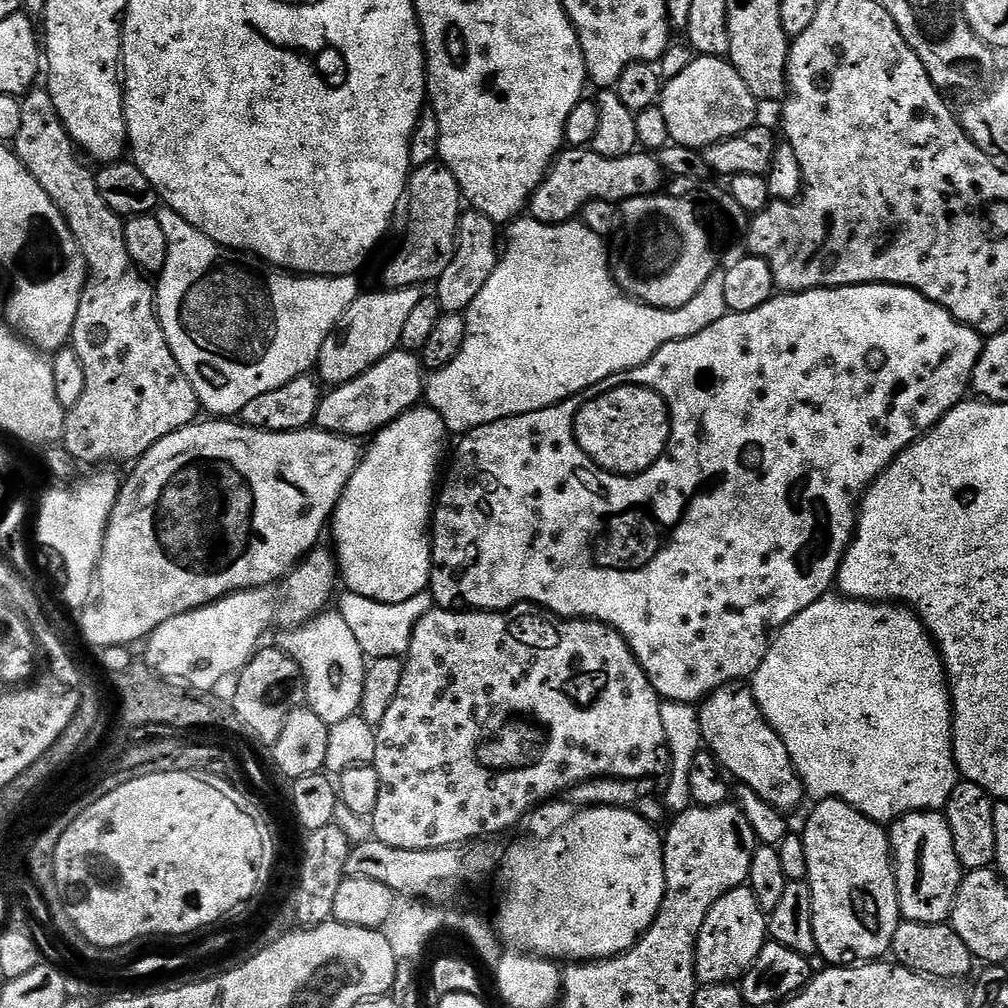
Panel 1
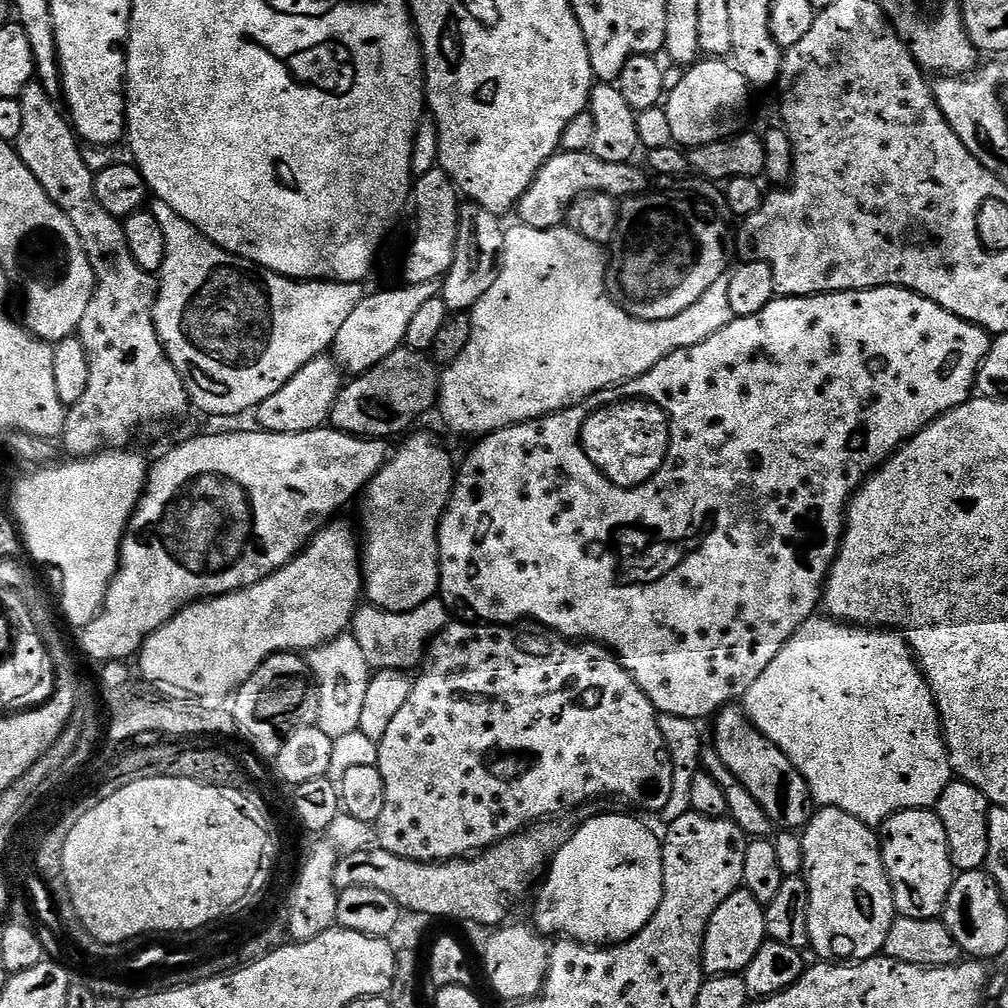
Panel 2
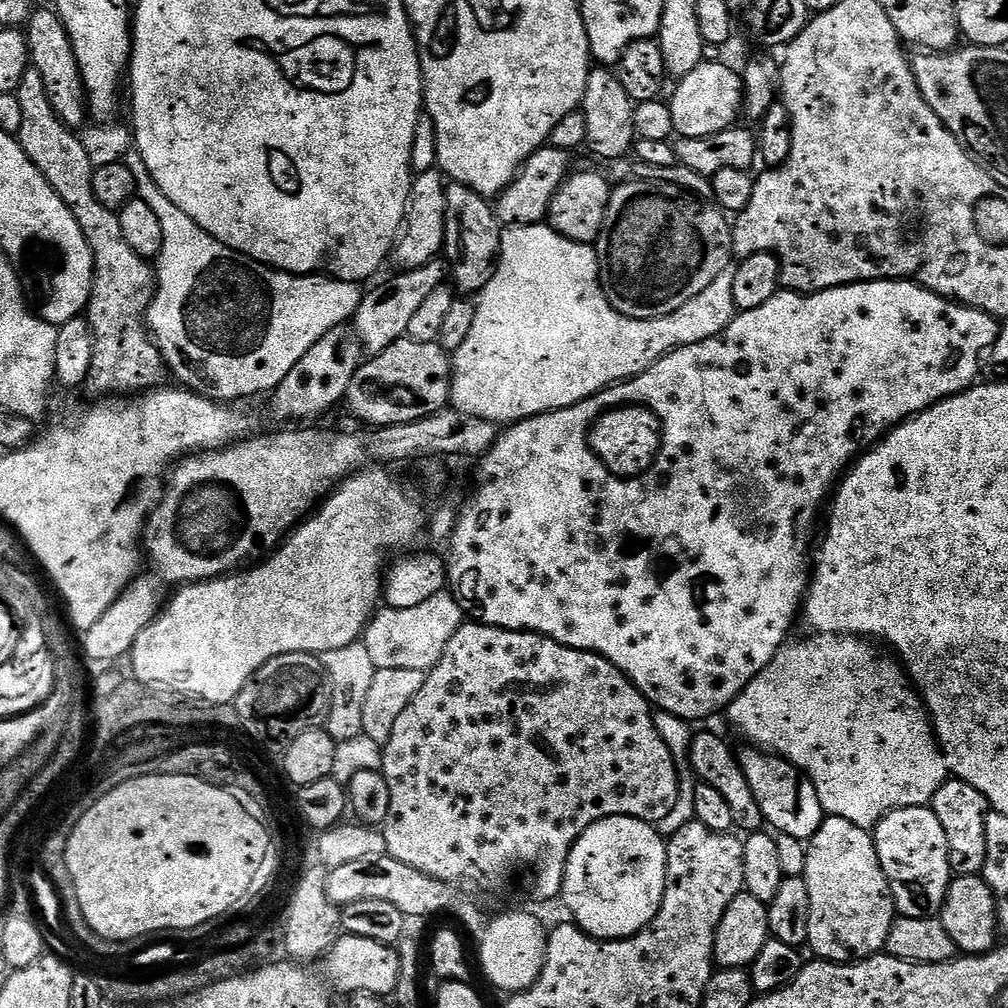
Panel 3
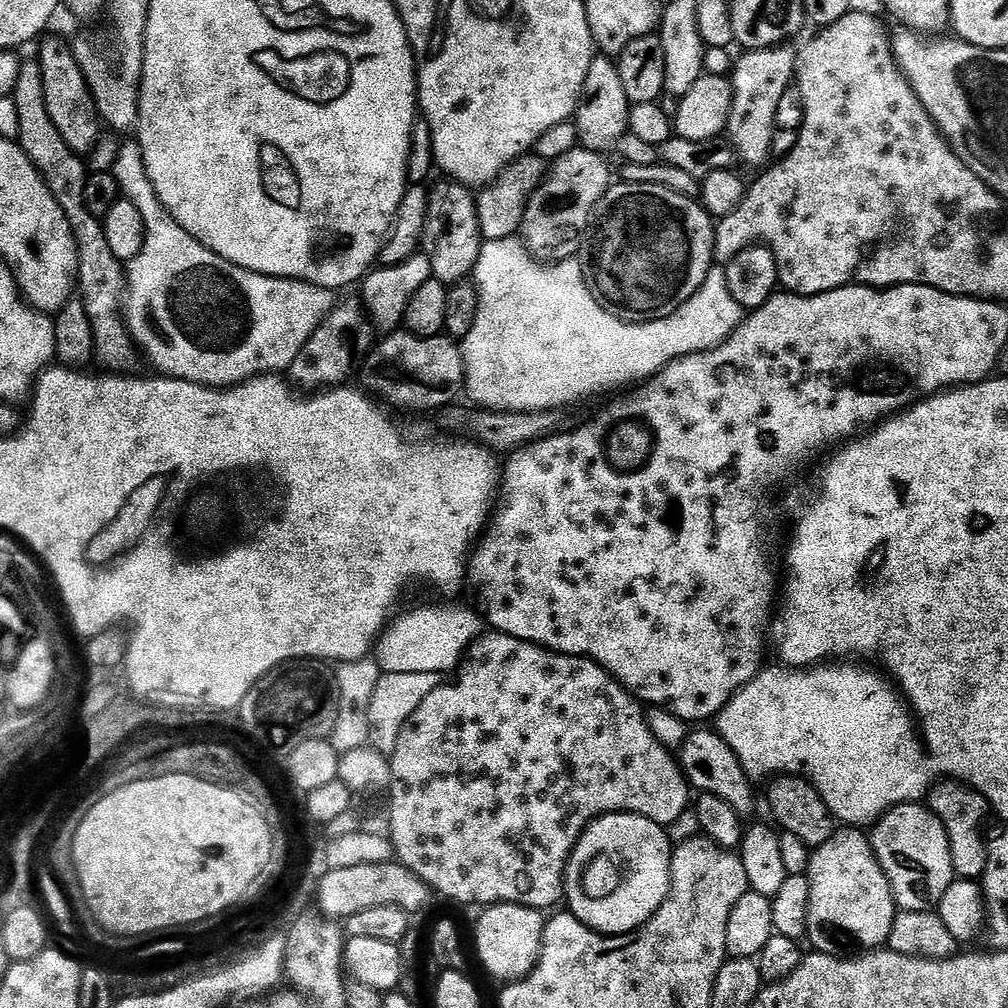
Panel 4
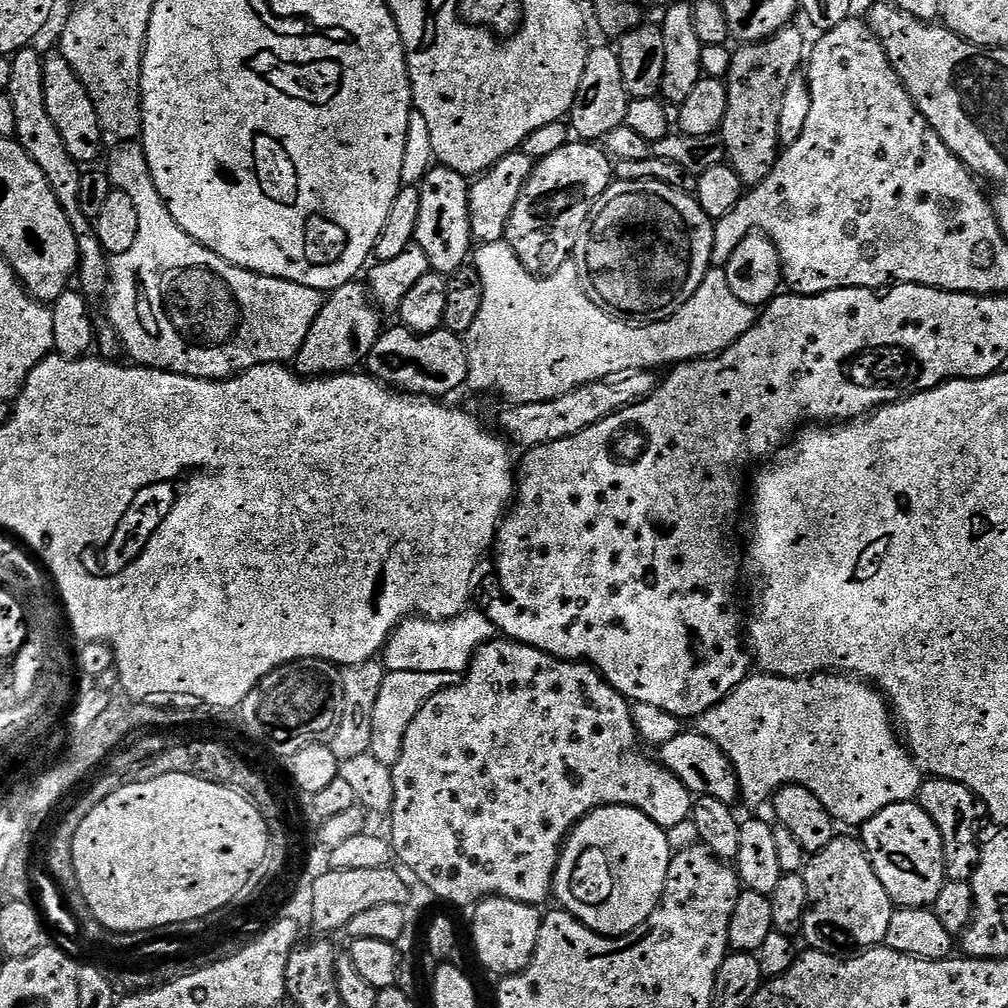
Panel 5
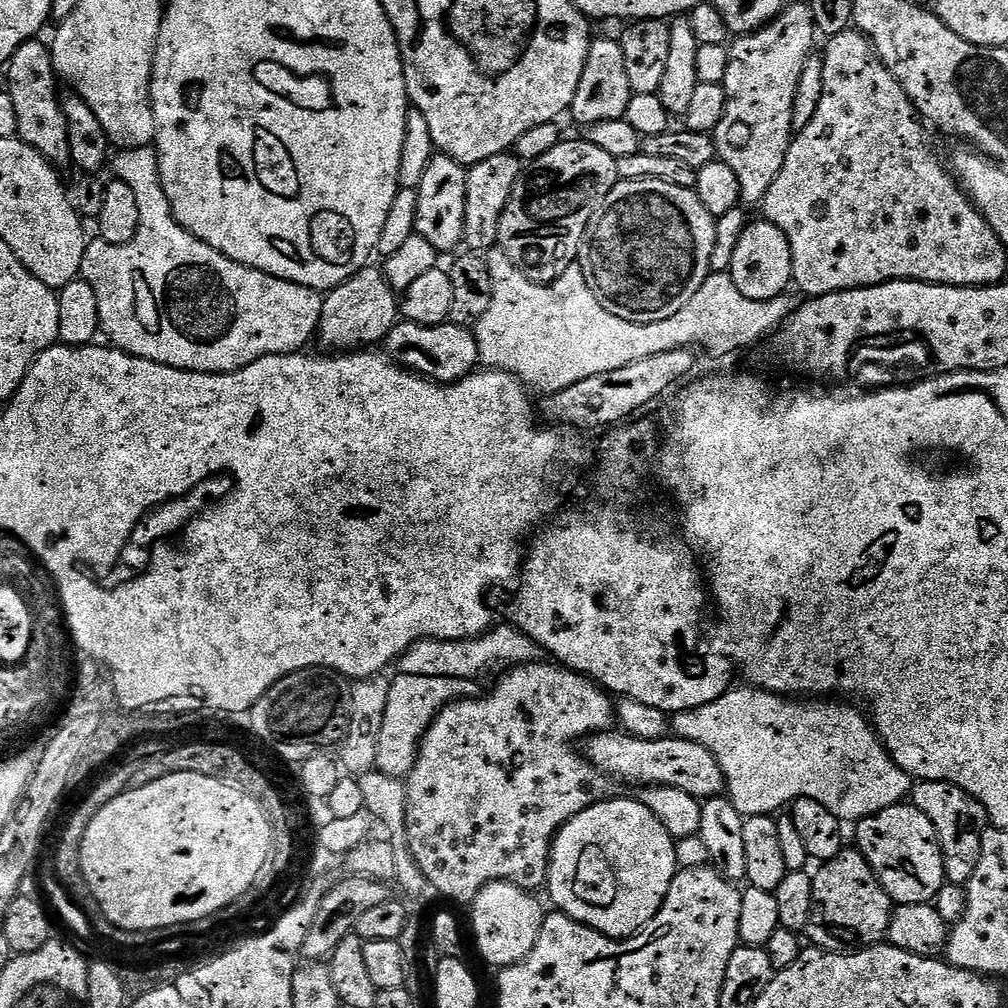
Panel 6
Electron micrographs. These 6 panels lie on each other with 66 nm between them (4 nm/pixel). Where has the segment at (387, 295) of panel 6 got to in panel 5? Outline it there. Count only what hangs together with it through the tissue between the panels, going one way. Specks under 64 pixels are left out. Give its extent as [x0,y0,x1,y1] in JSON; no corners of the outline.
[294,282,382,378]

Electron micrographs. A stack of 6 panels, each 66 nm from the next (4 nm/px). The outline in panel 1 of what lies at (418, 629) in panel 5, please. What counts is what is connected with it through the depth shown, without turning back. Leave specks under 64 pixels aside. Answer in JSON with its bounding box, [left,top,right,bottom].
[338,591,434,661]

